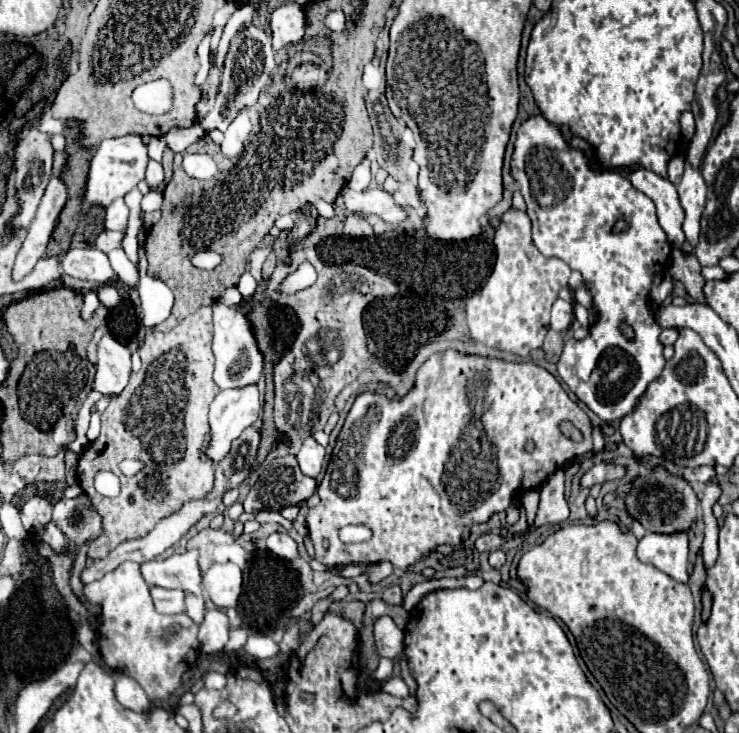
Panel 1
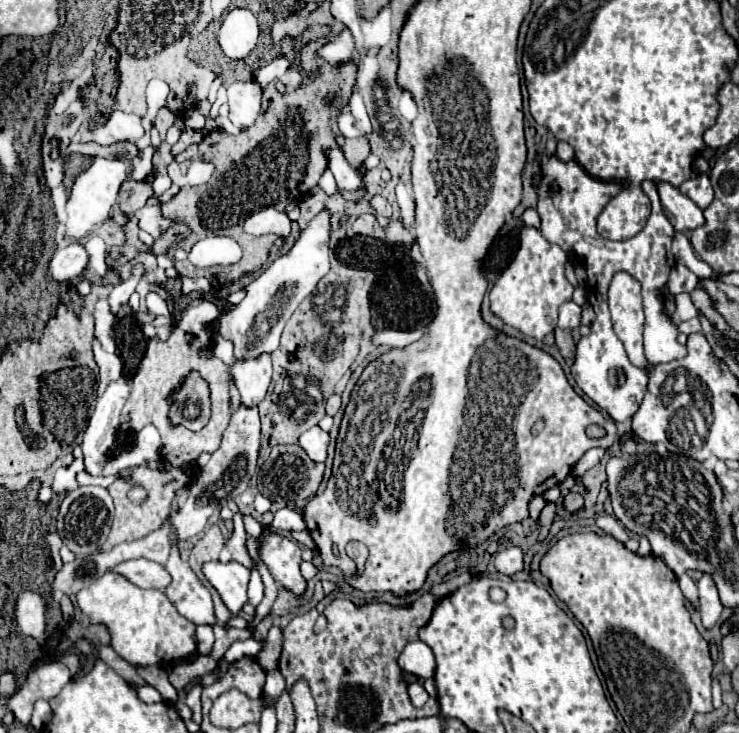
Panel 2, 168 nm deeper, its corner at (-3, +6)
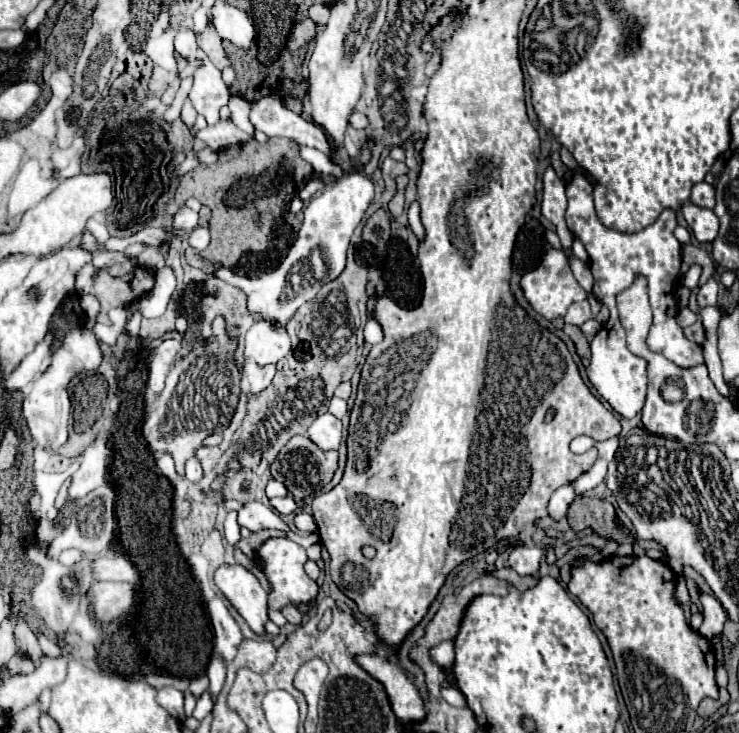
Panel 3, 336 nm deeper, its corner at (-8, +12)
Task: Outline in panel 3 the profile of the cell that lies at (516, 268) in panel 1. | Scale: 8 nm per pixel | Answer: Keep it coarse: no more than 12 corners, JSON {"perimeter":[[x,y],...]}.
{"perimeter":[[550,248],[522,276],[526,300],[546,320],[586,300],[566,256]]}

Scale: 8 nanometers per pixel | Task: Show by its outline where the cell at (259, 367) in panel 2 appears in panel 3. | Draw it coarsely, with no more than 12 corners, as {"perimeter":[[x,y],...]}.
{"perimeter":[[256,320],[246,332],[244,356],[260,366],[290,352],[284,324]]}

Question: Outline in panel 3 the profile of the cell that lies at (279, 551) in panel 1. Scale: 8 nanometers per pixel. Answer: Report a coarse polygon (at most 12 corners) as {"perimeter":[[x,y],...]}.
{"perimeter":[[270,538],[258,558],[270,608],[308,604],[318,584],[290,538]]}

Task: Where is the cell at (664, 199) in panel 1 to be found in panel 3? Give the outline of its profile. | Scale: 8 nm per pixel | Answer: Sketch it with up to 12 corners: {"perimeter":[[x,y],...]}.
{"perimeter":[[682,206],[682,214],[698,242],[712,242],[720,222],[712,210]]}

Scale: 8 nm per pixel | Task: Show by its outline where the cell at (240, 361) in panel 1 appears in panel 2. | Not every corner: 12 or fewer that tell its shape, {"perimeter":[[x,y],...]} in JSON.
{"perimeter":[[329,214],[219,314],[235,358],[275,352],[329,272]]}

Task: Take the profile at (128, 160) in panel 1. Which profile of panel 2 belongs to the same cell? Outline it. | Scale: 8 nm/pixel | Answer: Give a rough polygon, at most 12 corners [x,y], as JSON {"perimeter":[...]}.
{"perimeter":[[95,158],[67,200],[67,236],[107,220],[129,162]]}

